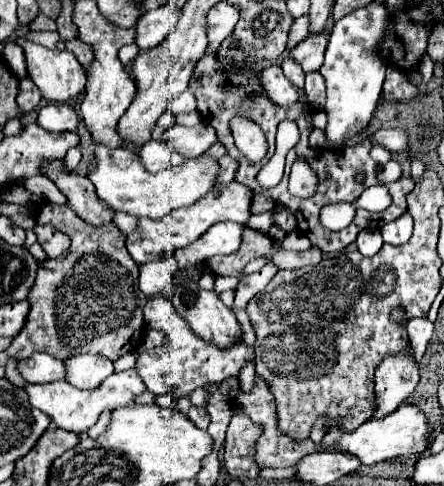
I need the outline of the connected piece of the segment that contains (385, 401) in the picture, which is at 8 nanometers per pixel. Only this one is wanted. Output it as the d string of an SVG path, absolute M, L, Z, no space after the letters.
M394 355L392 359L384 359L384 363L380 363L380 367L376 369L376 409L372 417L384 417L388 415L388 411L394 411L402 401L406 401L412 391L418 385L418 363L412 359L408 359L408 355Z

